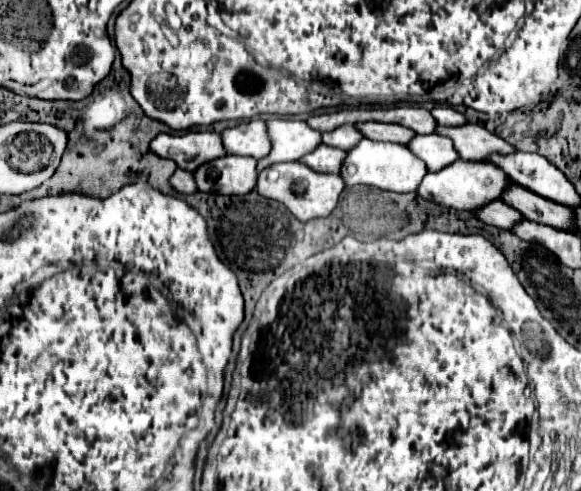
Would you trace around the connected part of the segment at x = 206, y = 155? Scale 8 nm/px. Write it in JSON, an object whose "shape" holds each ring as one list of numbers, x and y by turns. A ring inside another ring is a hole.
{"shape":[[186,131,186,133,178,133,178,135,170,135,170,133,160,133,156,135,152,141,150,141,150,149,160,155,160,157,168,157,168,159,174,159,176,165,180,169,186,169,186,171,194,171,194,167,206,163,206,161,212,161,212,159,218,159,222,155,226,155,224,147,222,147,222,139,218,133,212,133,212,131]]}

